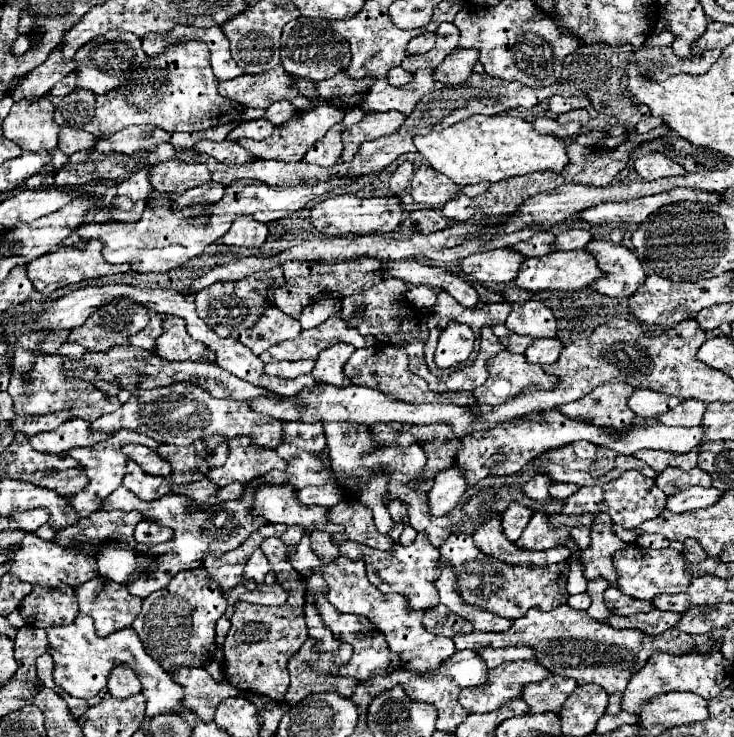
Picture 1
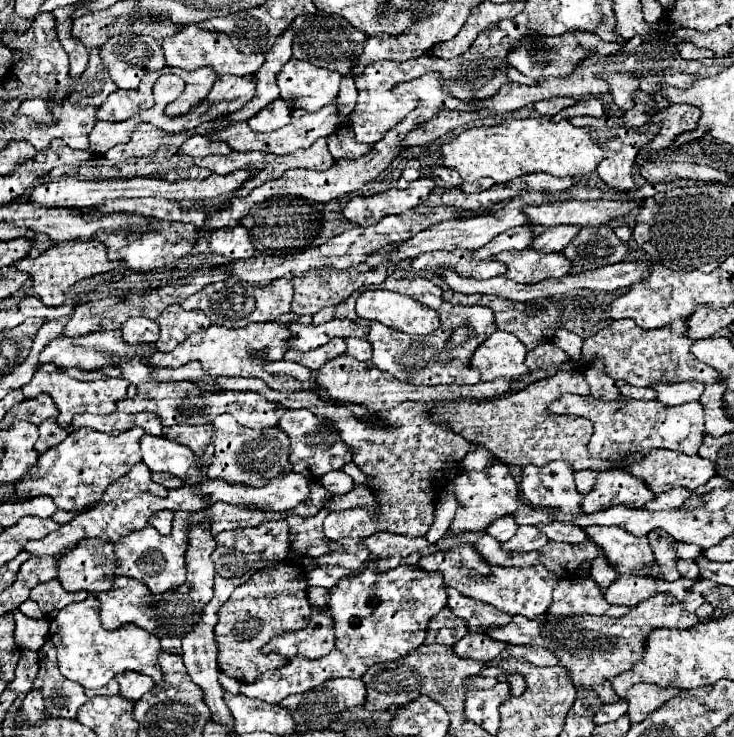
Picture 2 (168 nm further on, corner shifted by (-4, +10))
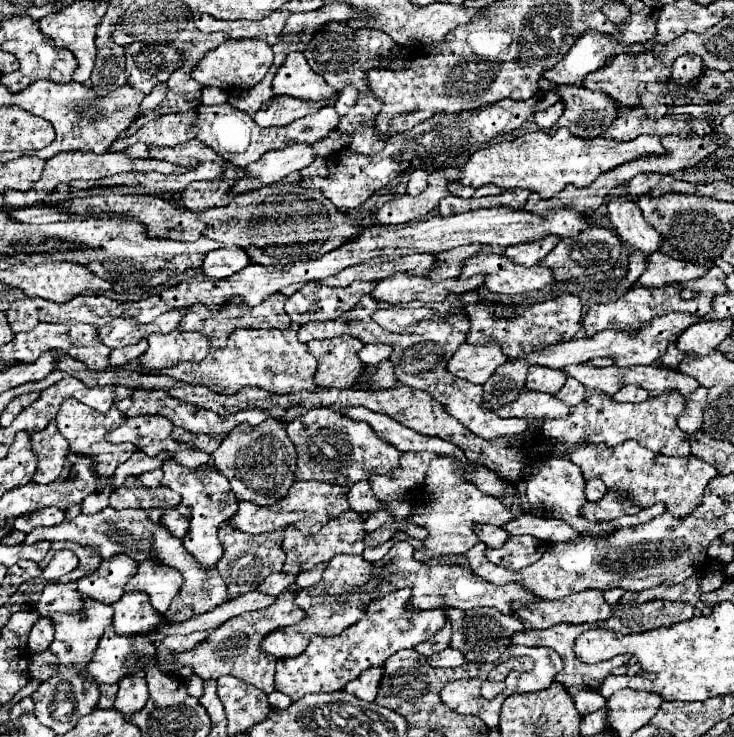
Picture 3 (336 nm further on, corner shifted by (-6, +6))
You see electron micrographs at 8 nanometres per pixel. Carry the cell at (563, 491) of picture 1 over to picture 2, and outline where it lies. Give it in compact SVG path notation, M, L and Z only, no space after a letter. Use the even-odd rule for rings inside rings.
M579 470L575 472L575 484L577 484L577 490L581 494L587 494L593 490L593 484L597 482L597 474L595 470Z

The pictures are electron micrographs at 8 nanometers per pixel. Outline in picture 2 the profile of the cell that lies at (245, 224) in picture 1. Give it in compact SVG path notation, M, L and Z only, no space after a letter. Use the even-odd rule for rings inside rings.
M239 224L219 228L209 238L209 250L213 254L221 254L221 256L227 256L231 260L253 256L255 248L251 248L251 246L253 244L249 244L247 228L243 228Z

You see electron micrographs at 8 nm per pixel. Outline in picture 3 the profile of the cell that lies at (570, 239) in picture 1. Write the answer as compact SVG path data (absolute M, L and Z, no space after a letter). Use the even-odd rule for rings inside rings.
M545 236L543 240L535 240L535 242L527 242L527 244L517 244L505 250L505 256L511 258L517 264L523 266L535 266L539 264L547 252L551 252L551 248L555 248L555 242L559 242L559 236Z

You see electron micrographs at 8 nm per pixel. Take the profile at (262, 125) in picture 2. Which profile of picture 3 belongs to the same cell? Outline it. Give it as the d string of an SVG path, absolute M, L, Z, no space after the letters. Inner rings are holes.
M273 96L257 114L255 114L255 122L261 128L269 128L269 126L285 126L291 124L307 114L317 112L321 106L325 106L329 102L303 102L303 100L295 100L289 96Z

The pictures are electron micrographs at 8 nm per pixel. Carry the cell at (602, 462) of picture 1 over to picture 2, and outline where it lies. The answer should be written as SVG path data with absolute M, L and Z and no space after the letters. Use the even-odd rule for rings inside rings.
M563 394L549 406L549 414L555 416L583 416L593 422L595 432L589 442L589 452L593 458L609 460L611 454L619 456L623 452L649 452L653 448L677 450L681 454L697 454L703 436L703 408L699 402L689 402L681 406L665 406L659 400L613 400L601 402L591 396Z

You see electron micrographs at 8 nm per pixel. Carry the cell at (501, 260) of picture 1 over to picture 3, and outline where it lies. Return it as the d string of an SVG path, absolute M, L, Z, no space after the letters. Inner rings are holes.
M395 274L391 278L385 278L385 280L379 280L377 288L371 292L371 296L375 296L377 300L385 300L385 302L411 302L411 300L421 300L421 302L443 302L449 294L467 294L467 292L473 292L477 290L483 280L487 276L471 276L467 280L463 278L449 278L449 280L431 280L427 276L411 276L411 274Z

